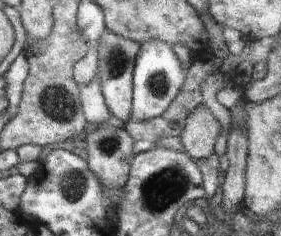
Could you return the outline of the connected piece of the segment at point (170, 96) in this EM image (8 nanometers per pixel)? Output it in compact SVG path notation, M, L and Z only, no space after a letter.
M159 39L138 42L132 74L132 114L129 121L148 121L161 116L179 94L186 79L186 69L173 51L173 46Z

